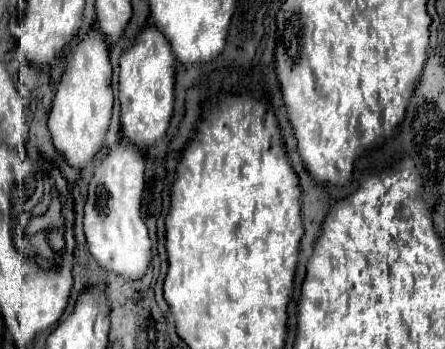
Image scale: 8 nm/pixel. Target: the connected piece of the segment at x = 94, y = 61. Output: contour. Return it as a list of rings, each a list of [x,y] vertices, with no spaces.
[[[87,33],[85,39],[65,57],[65,69],[57,85],[57,93],[49,113],[49,133],[53,145],[73,167],[83,167],[89,163],[105,141],[113,109],[111,91],[111,65],[109,47],[101,33]]]

